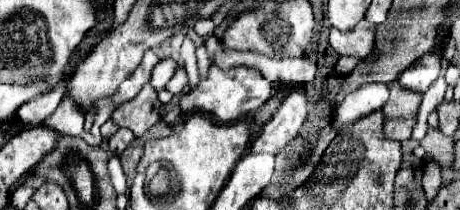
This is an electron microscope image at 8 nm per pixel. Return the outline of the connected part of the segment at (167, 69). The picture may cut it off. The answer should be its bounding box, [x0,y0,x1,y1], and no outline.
[151,58,177,90]

